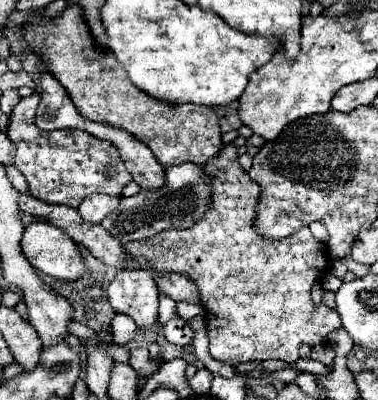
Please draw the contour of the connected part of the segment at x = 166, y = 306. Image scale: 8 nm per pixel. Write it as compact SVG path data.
M167 295L159 297L159 323L161 325L165 325L165 321L169 321L175 315L175 311L177 311L175 305L177 303L171 297L167 297Z

